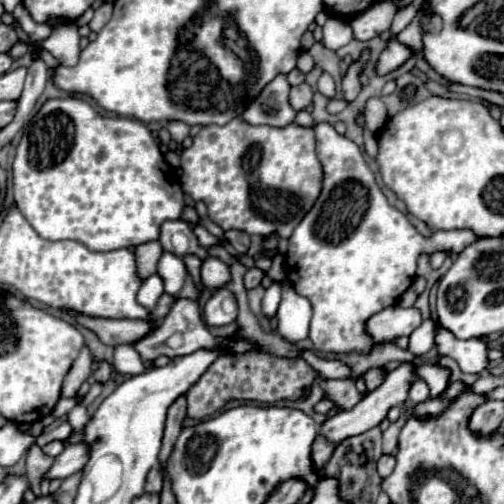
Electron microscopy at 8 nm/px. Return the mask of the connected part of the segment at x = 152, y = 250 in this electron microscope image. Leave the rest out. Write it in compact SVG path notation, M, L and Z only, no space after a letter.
M146 242L136 248L136 272L142 280L156 272L160 256L162 256L162 246L158 242Z

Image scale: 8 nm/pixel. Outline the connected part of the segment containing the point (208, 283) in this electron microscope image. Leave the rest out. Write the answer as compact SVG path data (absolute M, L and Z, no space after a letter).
M206 258L202 262L202 282L208 290L218 290L222 286L226 286L232 280L230 270L224 262L220 262L218 258Z

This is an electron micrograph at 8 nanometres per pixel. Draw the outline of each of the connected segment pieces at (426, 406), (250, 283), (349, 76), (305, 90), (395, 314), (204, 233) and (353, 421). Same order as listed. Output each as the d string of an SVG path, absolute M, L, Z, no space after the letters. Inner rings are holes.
M428 398L426 401L416 404L413 407L413 415L432 415L437 416L448 408L448 400L443 398Z
M248 268L246 274L244 274L244 286L246 286L248 290L250 290L250 288L256 288L256 286L260 286L262 278L264 278L264 272L262 272L260 268Z
M364 52L364 56L358 62L350 64L350 68L348 68L348 72L346 72L344 80L342 80L342 92L344 92L344 100L346 102L352 102L360 94L360 90L362 90L362 84L360 84L358 76L360 76L360 72L366 66L366 58L368 58L368 54Z
M306 82L300 84L300 86L294 86L294 88L290 90L288 102L290 102L290 106L292 106L294 110L304 110L304 108L312 102L312 90L310 90L310 86L308 86Z
M390 306L368 320L368 332L376 344L386 344L396 336L410 336L422 324L422 314L418 308Z
M196 226L194 228L194 234L198 236L198 244L202 244L202 248L212 248L212 246L220 246L222 242L220 242L220 238L216 238L216 236L212 236L206 228L202 228L202 226Z
M402 362L398 368L390 370L384 378L384 382L368 392L352 410L344 410L344 412L338 412L334 414L332 418L328 418L322 426L320 426L320 432L312 444L312 452L310 452L310 460L314 464L314 470L322 470L328 460L332 458L332 452L336 450L338 444L342 444L346 438L352 438L352 436L358 436L358 434L364 434L366 430L378 426L386 416L388 416L388 410L394 408L394 406L402 406L406 400L408 400L408 390L410 390L410 384L414 384L416 376L414 376L414 364L412 362Z

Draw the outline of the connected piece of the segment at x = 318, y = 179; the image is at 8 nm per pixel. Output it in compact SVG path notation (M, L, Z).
M234 118L230 120L228 124L224 126L206 126L198 132L198 136L194 138L192 146L186 148L182 152L182 190L188 192L194 202L202 200L208 208L208 218L218 224L222 230L230 230L230 228L236 228L236 230L242 230L242 232L248 232L250 236L252 234L258 234L258 236L272 236L272 234L278 234L278 238L290 238L290 232L296 228L298 220L302 220L302 216L306 216L306 212L310 212L310 208L314 206L314 200L318 200L318 192L322 192L322 164L316 156L316 144L314 143L315 133L311 127L296 126L296 124L288 124L286 128L274 128L274 126L252 126L252 124L246 124L242 118Z

